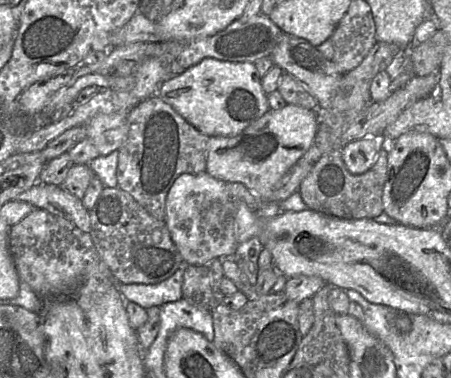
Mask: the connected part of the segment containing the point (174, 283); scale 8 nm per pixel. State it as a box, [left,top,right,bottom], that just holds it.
[118,267,184,309]

